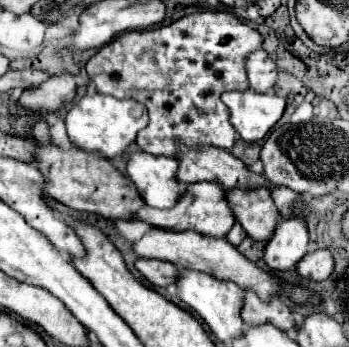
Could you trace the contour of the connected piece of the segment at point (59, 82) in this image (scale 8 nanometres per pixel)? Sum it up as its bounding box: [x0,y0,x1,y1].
[19,73,75,111]

